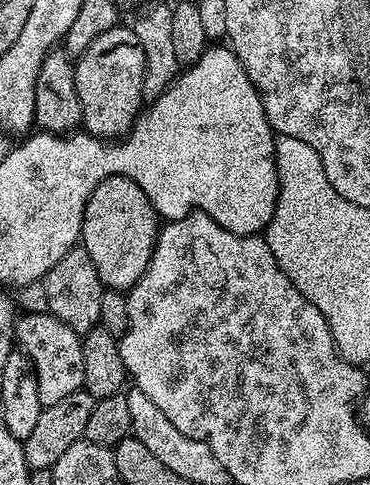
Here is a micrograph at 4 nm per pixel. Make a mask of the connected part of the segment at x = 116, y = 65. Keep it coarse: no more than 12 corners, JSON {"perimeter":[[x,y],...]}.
{"perimeter":[[132,27],[76,57],[84,131],[125,135],[143,108],[143,46]]}

